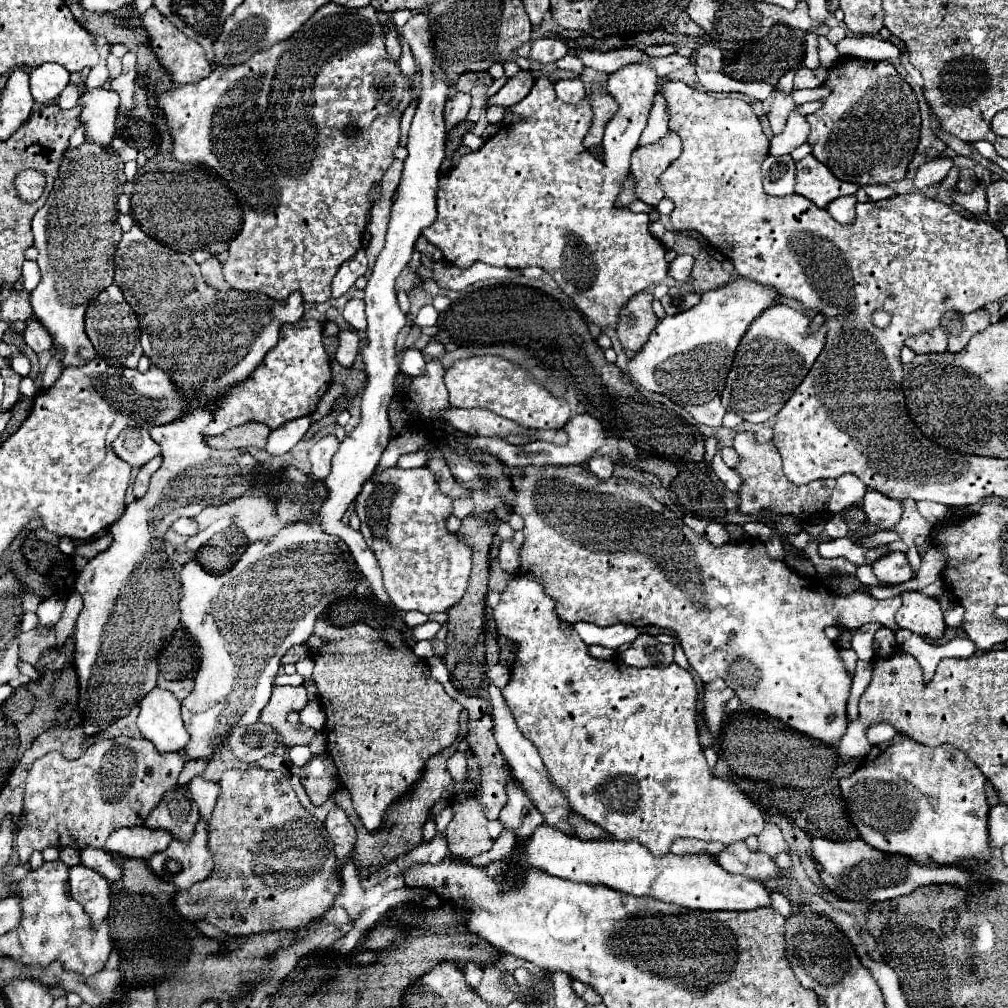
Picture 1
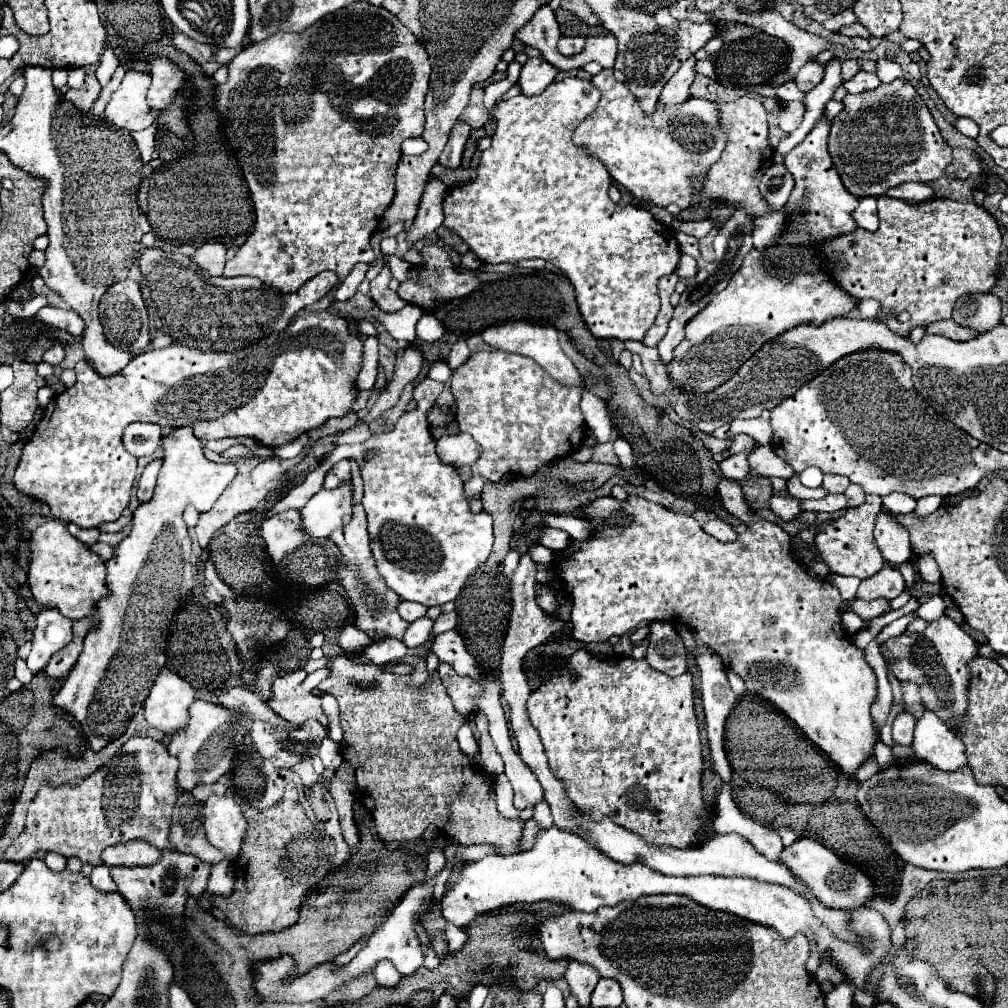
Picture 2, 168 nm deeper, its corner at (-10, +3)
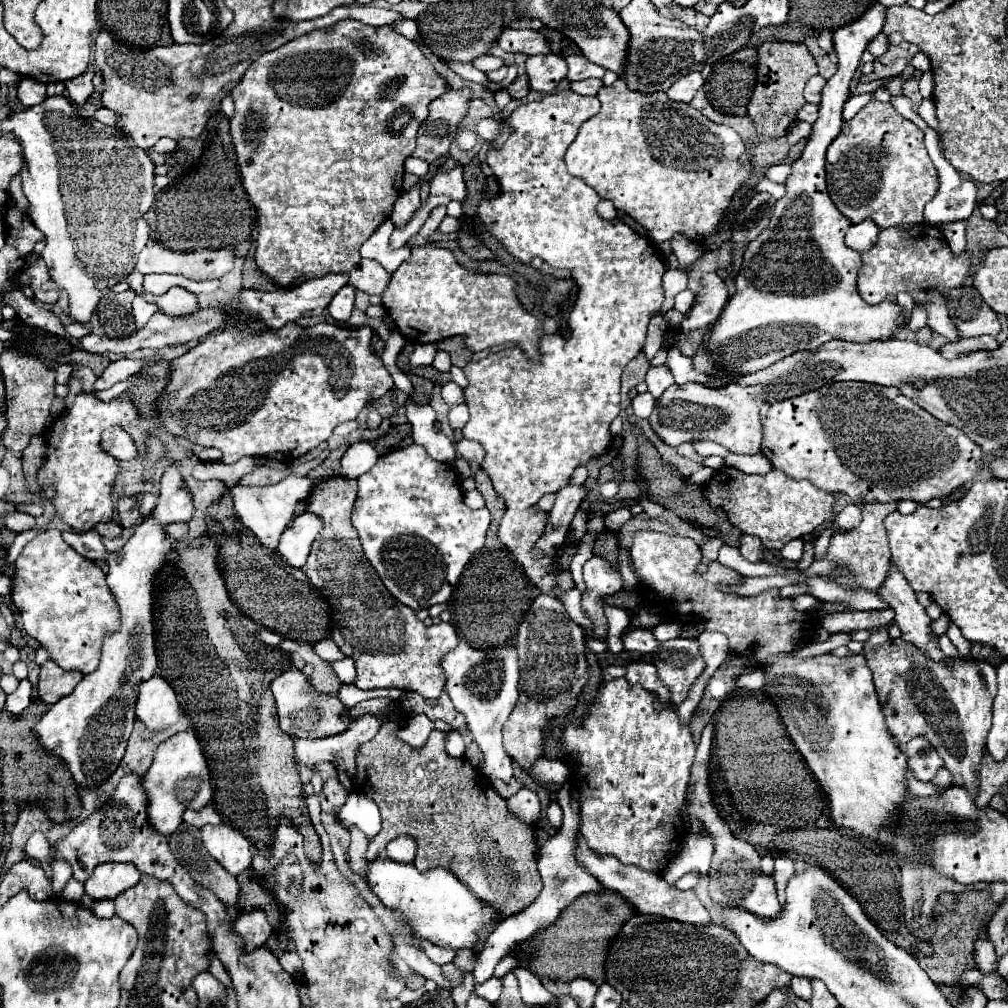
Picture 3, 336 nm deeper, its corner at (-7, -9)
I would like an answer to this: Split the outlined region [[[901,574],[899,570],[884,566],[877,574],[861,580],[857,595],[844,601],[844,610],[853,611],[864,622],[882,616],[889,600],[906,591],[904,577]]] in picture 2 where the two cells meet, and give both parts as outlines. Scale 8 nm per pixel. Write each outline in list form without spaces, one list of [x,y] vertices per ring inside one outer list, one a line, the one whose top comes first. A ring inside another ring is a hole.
[[[884,566],[879,572],[867,579],[861,580],[857,595],[851,600],[844,601],[844,610],[849,611],[853,600],[893,600],[905,592],[906,584],[899,570]]]
[[[862,599],[853,600],[850,611],[856,613],[864,622],[870,622],[876,616],[882,616],[886,611],[888,599],[865,601]]]

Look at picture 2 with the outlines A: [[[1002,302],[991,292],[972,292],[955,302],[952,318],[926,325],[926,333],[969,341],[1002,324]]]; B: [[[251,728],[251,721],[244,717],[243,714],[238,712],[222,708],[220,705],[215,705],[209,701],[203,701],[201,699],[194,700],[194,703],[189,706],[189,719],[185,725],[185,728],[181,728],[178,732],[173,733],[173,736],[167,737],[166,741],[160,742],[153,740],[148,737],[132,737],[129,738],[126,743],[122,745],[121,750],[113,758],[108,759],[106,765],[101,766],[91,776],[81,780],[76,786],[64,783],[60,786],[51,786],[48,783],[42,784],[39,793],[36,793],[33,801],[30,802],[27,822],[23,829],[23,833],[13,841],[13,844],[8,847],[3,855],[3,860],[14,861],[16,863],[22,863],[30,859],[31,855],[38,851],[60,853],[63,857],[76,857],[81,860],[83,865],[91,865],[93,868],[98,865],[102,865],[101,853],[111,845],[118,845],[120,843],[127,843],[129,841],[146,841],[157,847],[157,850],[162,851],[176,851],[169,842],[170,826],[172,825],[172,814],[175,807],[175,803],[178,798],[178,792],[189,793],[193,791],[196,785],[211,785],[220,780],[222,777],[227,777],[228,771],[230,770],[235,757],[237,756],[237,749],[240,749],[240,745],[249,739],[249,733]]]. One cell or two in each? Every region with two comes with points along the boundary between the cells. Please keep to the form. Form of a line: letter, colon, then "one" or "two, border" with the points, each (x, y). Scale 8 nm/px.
A: two, border (952, 317), (959, 324), (972, 328), (978, 333)
B: two, border (166, 740), (166, 750), (178, 761), (175, 776), (175, 784), (178, 791)

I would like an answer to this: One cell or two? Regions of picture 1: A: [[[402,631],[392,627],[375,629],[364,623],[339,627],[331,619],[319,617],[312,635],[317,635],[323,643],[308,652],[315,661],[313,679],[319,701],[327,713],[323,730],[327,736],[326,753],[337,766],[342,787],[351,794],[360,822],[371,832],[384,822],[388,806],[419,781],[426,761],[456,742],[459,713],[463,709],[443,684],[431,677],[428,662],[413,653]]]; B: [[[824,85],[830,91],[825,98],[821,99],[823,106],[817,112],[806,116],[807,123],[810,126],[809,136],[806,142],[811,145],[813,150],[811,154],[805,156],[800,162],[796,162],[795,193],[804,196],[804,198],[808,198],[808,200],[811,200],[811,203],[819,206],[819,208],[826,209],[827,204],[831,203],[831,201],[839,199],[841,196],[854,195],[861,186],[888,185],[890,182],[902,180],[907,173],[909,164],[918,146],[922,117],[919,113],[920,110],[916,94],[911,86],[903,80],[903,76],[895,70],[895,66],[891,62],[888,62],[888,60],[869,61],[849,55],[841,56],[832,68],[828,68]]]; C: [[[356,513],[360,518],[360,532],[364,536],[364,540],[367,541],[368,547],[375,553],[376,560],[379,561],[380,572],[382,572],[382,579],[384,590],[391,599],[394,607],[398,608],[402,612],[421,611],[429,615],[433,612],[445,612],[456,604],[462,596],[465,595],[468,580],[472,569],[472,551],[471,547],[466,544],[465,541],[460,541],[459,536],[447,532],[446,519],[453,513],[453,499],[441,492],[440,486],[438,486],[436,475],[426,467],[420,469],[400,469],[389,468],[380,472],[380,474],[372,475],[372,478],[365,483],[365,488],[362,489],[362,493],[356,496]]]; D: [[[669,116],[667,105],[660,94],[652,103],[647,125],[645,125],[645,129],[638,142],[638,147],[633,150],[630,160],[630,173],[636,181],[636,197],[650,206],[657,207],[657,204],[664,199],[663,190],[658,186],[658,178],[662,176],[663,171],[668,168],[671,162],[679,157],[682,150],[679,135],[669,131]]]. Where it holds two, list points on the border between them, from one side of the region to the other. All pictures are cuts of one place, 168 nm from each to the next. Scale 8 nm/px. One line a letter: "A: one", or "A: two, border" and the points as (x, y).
A: one
B: two, border (811, 154), (838, 179), (851, 181), (860, 186)
C: one
D: two, border (668, 130), (657, 141), (638, 146)

